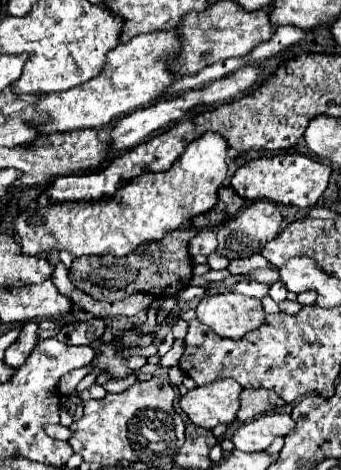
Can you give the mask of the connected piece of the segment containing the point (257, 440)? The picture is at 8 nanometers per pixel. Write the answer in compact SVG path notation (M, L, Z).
M268 413L260 415L258 419L252 419L250 423L240 425L230 441L238 451L252 453L252 451L264 451L274 437L278 435L288 435L294 431L294 419L286 413Z

